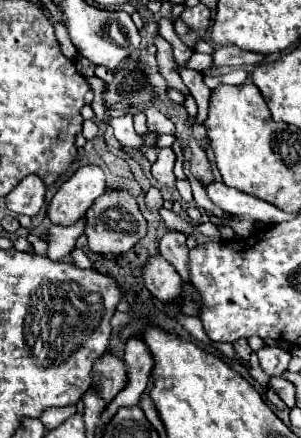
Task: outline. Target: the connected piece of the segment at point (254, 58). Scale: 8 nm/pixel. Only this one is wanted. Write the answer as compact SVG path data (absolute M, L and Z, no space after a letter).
M222 46L214 52L214 62L218 66L242 66L242 64L258 64L266 60L266 56L258 56L254 52L242 52L242 48Z

